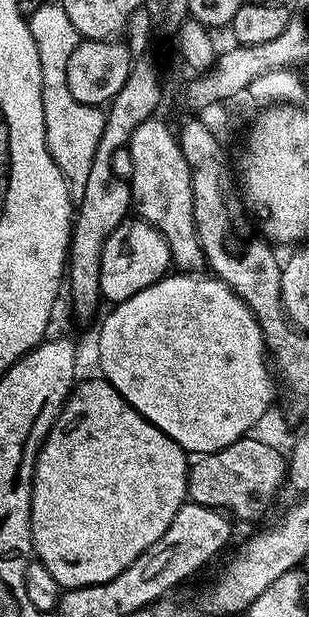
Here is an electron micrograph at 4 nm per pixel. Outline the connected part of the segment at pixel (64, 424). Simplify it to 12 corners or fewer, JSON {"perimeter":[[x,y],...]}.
{"perimeter":[[105,378],[34,463],[33,555],[116,578],[187,503],[188,453]]}

